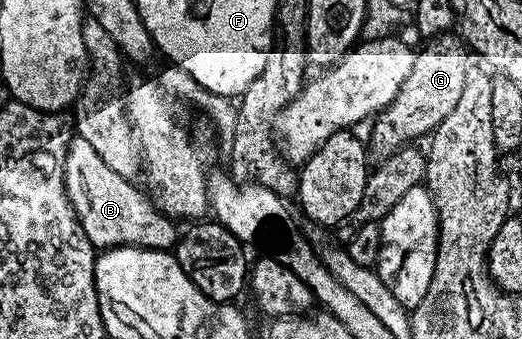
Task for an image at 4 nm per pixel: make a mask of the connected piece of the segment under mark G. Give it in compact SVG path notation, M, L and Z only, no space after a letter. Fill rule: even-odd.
M446 31L430 37L426 44L420 53L418 51L414 55L412 72L405 78L397 97L372 121L367 143L368 155L372 161L384 160L397 149L418 141L415 139L430 135L449 116L461 98L471 73L471 56L464 41L456 33L453 35L453 32Z

